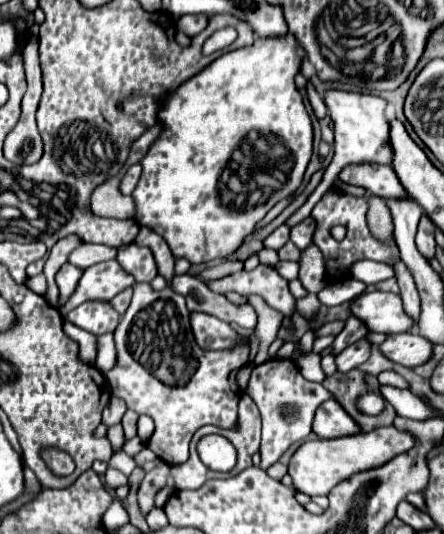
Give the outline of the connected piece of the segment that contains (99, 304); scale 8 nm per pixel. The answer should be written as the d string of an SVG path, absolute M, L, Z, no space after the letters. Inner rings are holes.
M85 301L83 305L79 305L77 309L73 309L67 315L67 321L71 321L73 325L93 333L93 335L105 335L115 331L115 327L119 325L121 315L115 313L113 305L109 305L109 301Z

